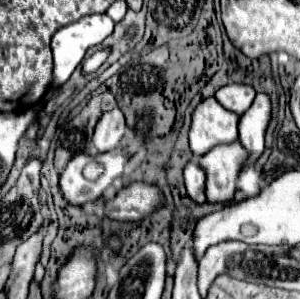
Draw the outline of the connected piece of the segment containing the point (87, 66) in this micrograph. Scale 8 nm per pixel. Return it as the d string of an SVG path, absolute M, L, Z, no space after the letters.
M107 47L107 49L101 49L101 51L97 51L97 53L93 53L92 56L85 59L82 62L82 74L91 74L97 67L101 67L101 63L105 63L105 59L109 57L109 51L111 51L111 49Z

